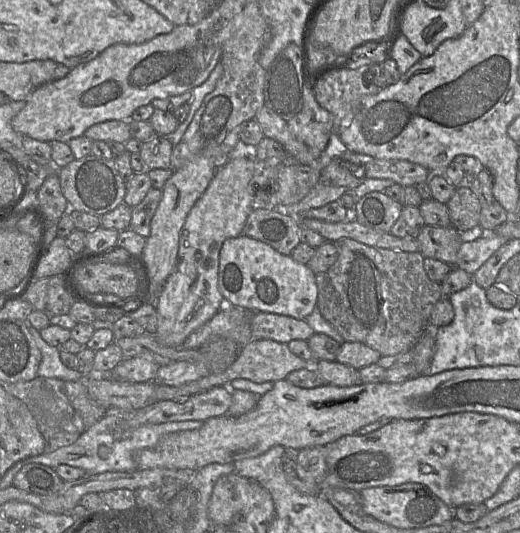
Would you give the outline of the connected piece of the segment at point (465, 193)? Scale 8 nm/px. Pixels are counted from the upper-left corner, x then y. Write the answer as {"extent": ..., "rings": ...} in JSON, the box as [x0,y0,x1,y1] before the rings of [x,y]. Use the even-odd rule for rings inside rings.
{"extent":[446,187,481,231],"rings":[[[457,187],[446,203],[450,222],[459,231],[467,231],[479,225],[481,205],[469,187]]]}

